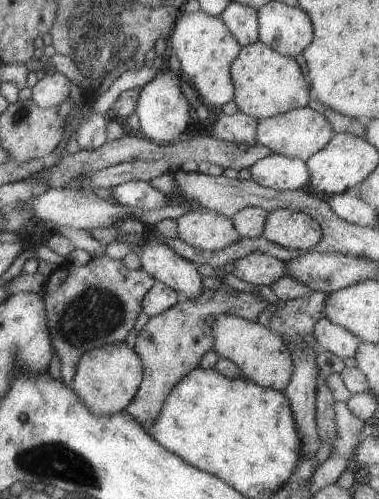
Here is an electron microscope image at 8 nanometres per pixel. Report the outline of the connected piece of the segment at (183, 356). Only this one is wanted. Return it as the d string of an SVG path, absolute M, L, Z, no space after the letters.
M221 283L215 290L202 288L197 298L186 299L181 298L176 304L167 308L164 312L148 317L148 320L142 329L138 332L135 338L133 349L136 351L138 358L141 360L143 375L138 390L134 398L123 408L144 430L152 424L152 421L157 417L159 408L164 402L164 398L169 393L169 390L182 378L188 374L189 370L198 367L198 363L207 350L213 348L213 336L211 324L206 322L206 318L216 315L235 315L251 322L256 322L257 316L266 308L268 302L261 298L256 293L243 293L228 285Z

